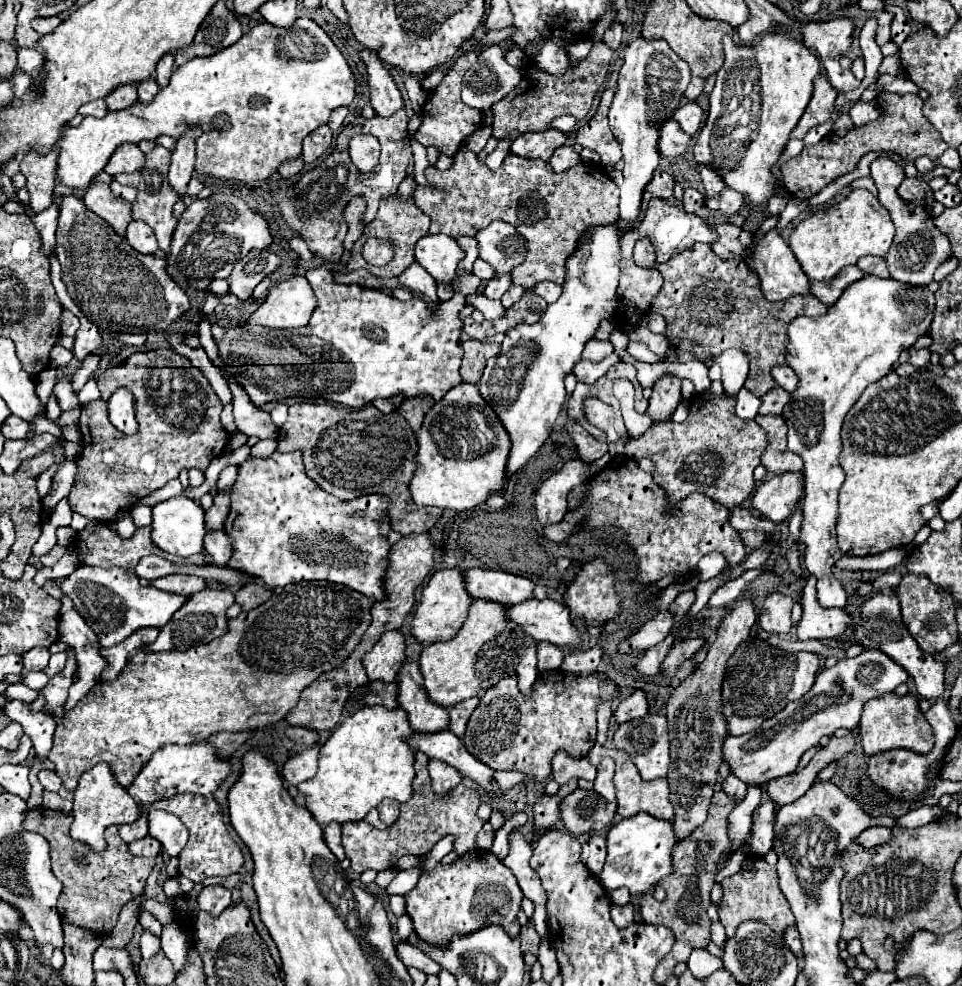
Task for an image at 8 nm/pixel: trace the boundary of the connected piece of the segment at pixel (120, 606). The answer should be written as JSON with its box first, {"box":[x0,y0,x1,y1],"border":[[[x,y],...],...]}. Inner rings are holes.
{"box":[60,565,186,647],"border":[[[78,565],[72,575],[60,581],[60,591],[64,591],[72,601],[74,609],[84,617],[90,629],[98,635],[102,647],[112,647],[130,637],[136,629],[142,627],[164,627],[172,615],[186,603],[186,597],[176,593],[160,591],[152,585],[140,585],[134,571],[110,567],[88,567]]]}

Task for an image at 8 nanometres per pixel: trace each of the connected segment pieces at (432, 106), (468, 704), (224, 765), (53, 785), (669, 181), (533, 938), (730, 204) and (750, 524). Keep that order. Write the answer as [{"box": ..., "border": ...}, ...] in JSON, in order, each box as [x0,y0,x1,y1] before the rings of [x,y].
[{"box":[416,53,482,157],"border":[[[462,53],[450,67],[450,71],[444,75],[442,83],[434,89],[434,95],[430,97],[430,101],[424,105],[422,109],[422,125],[416,133],[416,139],[422,145],[430,145],[436,147],[440,151],[444,151],[444,155],[454,157],[458,153],[458,149],[464,145],[464,141],[468,139],[468,135],[472,135],[474,131],[478,131],[482,125],[482,111],[468,107],[466,103],[462,103],[460,99],[460,85],[462,85],[462,77],[466,73],[466,69],[470,65],[476,63],[476,55],[474,53]]]},{"box":[448,697,480,737],"border":[[[470,697],[470,699],[462,701],[460,705],[450,707],[450,709],[448,709],[450,721],[452,721],[452,723],[450,723],[450,731],[454,731],[458,737],[462,737],[464,731],[466,731],[466,723],[468,723],[472,711],[478,707],[478,703],[480,703],[480,697]]]},{"box":[128,745,230,805],"border":[[[164,745],[144,765],[140,775],[128,787],[128,793],[142,805],[152,805],[156,801],[170,799],[178,793],[200,793],[204,797],[210,797],[216,787],[226,779],[228,771],[230,763],[226,759],[216,759],[212,745]]]},{"box":[38,769,62,791],"border":[[[42,769],[38,773],[38,781],[42,783],[42,787],[46,791],[60,791],[62,789],[62,779],[54,773],[54,771],[48,771],[48,769]]]},{"box":[644,171,674,207],"border":[[[660,171],[654,173],[654,181],[650,181],[648,185],[648,191],[644,193],[644,207],[646,203],[652,199],[652,197],[657,197],[660,199],[669,199],[673,197],[674,191],[674,177],[666,171]]]},{"box":[520,921,540,955],"border":[[[528,921],[524,927],[522,927],[522,933],[520,933],[520,943],[522,943],[522,951],[524,953],[532,953],[532,955],[538,955],[538,945],[540,945],[540,937],[532,925],[532,921]]]},{"box":[706,189,744,213],"border":[[[722,189],[716,197],[706,201],[708,209],[718,209],[724,213],[736,213],[744,205],[744,197],[740,193],[734,193],[732,189]]]},{"box":[728,505,774,533],"border":[[[736,505],[730,509],[730,515],[728,515],[728,521],[734,529],[754,529],[754,531],[766,531],[766,533],[774,533],[774,523],[768,521],[768,519],[762,519],[762,517],[754,517],[748,509]]]}]

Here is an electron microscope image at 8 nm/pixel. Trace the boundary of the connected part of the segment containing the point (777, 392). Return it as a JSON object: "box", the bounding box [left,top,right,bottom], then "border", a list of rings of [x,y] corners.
{"box":[760,387,792,415],"border":[[[774,387],[774,389],[770,389],[770,393],[766,393],[766,395],[762,397],[760,413],[762,413],[762,415],[768,415],[768,413],[770,413],[770,415],[780,415],[790,399],[792,399],[792,397],[790,397],[788,391],[784,391],[782,387]]]}

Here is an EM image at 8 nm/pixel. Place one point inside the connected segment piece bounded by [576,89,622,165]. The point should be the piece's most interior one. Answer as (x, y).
(595, 134)

